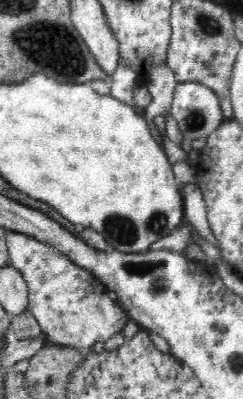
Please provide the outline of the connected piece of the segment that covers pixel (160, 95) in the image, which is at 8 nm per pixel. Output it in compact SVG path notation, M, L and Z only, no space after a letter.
M155 64L149 72L147 78L148 90L151 93L151 102L144 110L144 117L147 122L153 116L161 116L169 114L174 90L178 85L175 73L164 64Z

